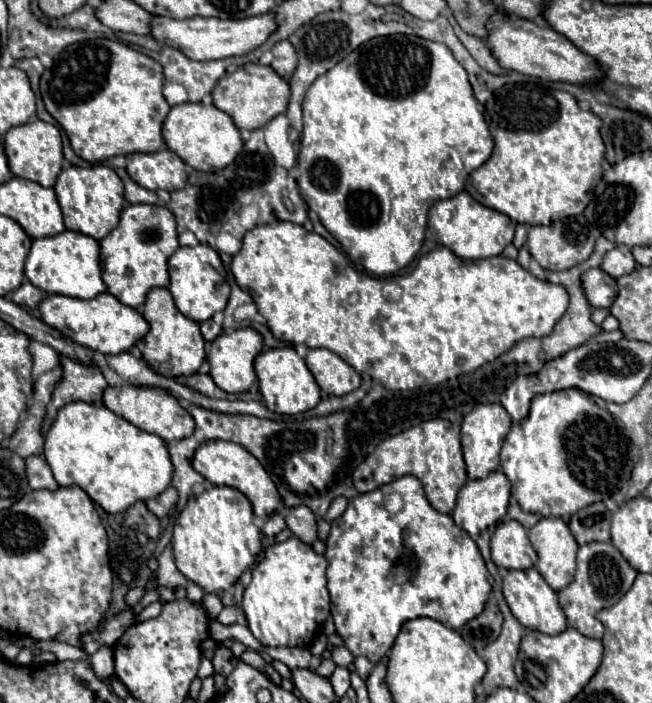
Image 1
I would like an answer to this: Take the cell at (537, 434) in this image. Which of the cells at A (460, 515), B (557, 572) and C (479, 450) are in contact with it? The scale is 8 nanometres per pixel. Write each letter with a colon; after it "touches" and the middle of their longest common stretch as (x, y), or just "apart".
A: touches (508, 480)
B: touches (554, 516)
C: touches (502, 445)

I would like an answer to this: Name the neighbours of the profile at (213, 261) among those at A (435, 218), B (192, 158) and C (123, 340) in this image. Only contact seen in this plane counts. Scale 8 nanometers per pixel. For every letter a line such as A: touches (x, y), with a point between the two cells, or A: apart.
A: apart
B: apart
C: apart

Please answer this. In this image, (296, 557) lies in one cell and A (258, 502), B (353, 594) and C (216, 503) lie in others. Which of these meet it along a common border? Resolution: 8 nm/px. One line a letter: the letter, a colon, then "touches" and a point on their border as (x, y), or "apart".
A: apart
B: touches (326, 584)
C: touches (257, 559)

